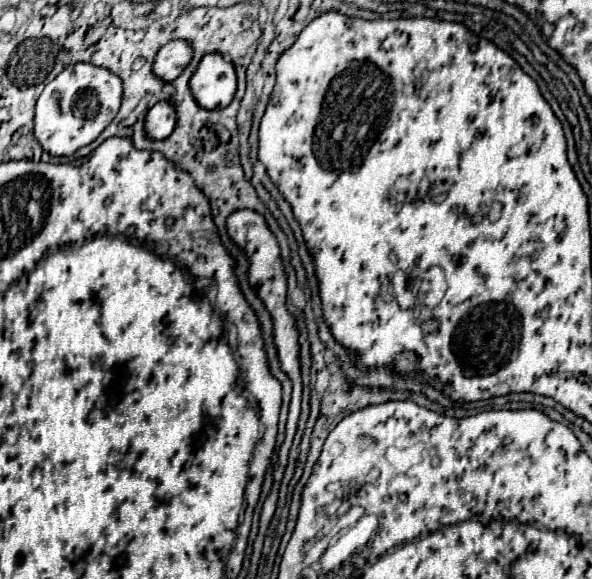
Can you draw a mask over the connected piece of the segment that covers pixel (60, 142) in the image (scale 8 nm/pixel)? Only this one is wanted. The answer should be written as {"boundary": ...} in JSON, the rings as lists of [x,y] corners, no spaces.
{"boundary":[[[76,63],[66,67],[54,81],[50,81],[36,103],[34,117],[34,137],[50,155],[72,155],[84,145],[90,145],[116,117],[122,103],[122,79],[104,67],[96,67],[90,63]]]}

